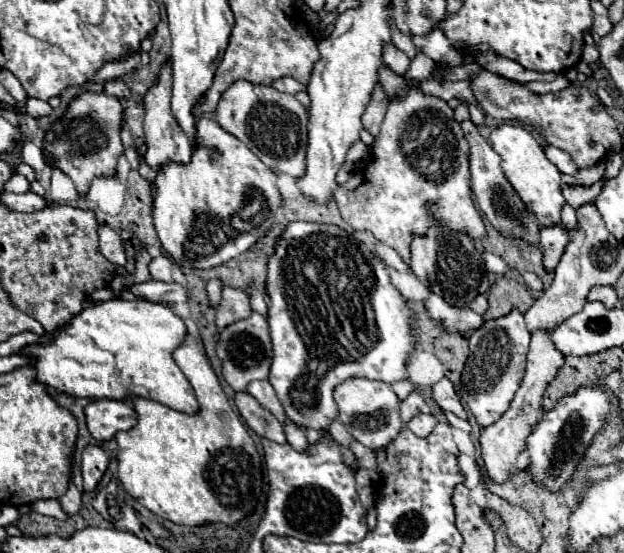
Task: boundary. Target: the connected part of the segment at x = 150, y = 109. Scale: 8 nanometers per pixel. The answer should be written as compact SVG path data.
M169 63L163 65L159 73L159 85L147 93L145 101L145 139L147 139L147 153L145 153L145 163L153 169L159 171L167 163L179 163L185 165L191 159L191 143L187 141L185 133L179 129L175 117L171 115L171 105L169 105L169 91L171 91L171 67Z

